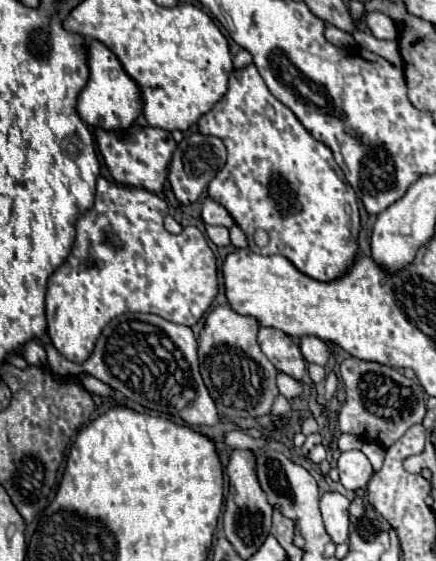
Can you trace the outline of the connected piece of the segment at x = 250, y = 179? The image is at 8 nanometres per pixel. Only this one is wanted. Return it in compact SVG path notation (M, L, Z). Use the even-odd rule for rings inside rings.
M254 64L234 70L230 74L226 96L210 110L210 114L204 114L198 120L198 130L218 136L228 150L228 162L210 182L208 194L212 200L222 204L236 220L236 224L244 230L252 252L262 256L282 254L300 272L320 282L328 282L344 274L358 250L356 240L360 230L360 214L356 194L348 188L346 180L340 178L340 174L336 172L336 164L330 162L330 158L334 158L332 150L326 144L318 142L298 122L294 112L272 96ZM256 228L268 232L268 246L256 246Z

